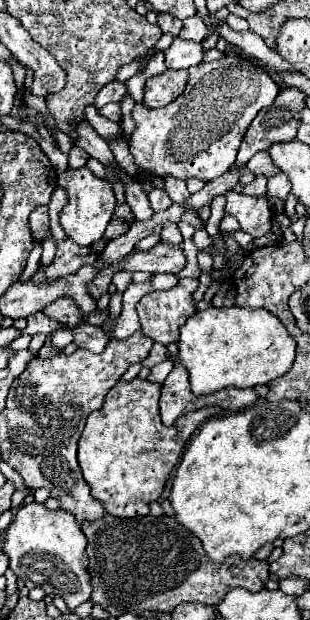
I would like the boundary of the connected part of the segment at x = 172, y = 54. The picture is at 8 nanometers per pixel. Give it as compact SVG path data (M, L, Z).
M176 38L172 42L172 46L168 50L164 50L164 54L166 54L166 68L170 68L170 70L192 68L192 66L200 64L204 58L200 44L192 44L192 42L186 42L180 38Z

